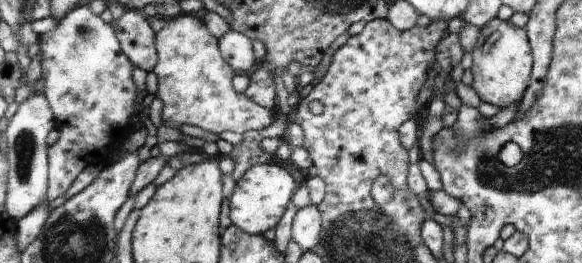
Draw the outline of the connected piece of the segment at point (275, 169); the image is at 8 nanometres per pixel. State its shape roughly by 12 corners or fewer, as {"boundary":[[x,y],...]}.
{"boundary":[[276,163],[251,166],[230,196],[232,224],[276,228],[294,178]]}

